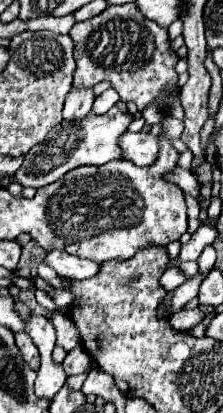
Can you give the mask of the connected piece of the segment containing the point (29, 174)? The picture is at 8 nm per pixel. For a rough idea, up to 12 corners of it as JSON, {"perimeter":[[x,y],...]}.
{"perimeter":[[110,108],[52,128],[24,154],[22,186],[122,160],[132,114]]}

